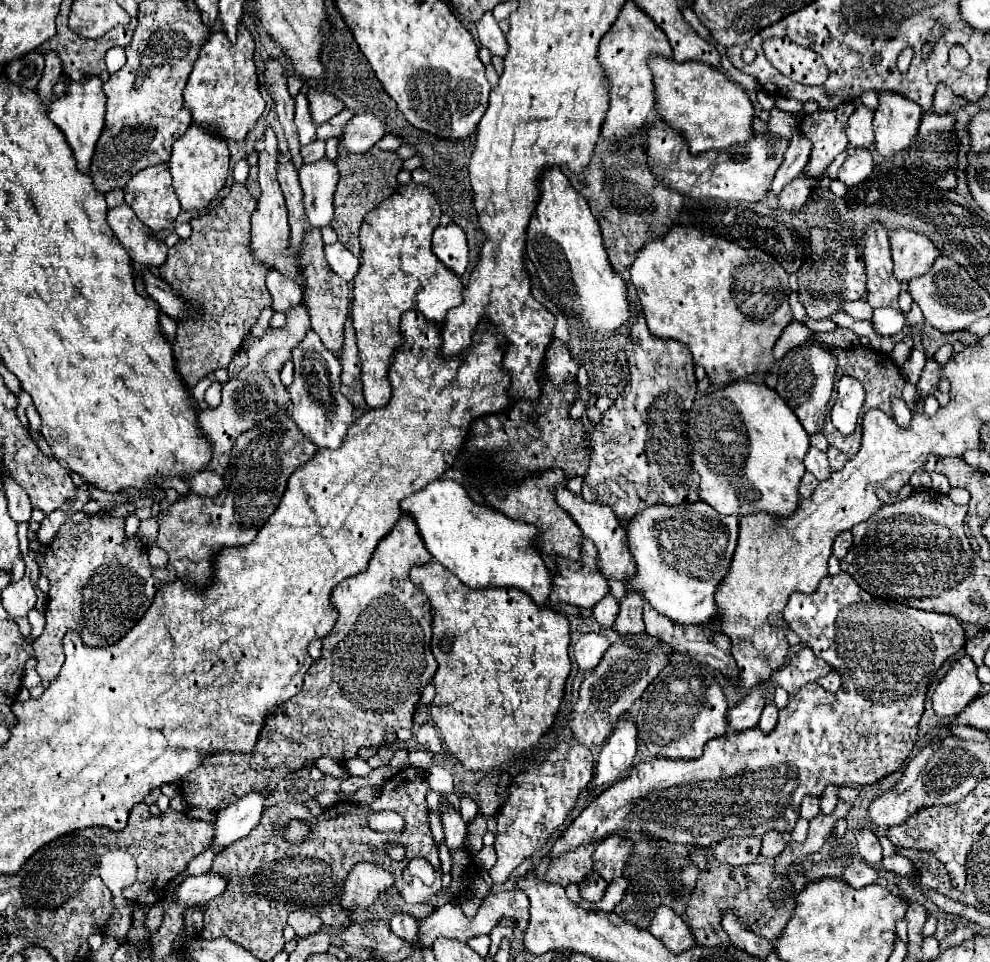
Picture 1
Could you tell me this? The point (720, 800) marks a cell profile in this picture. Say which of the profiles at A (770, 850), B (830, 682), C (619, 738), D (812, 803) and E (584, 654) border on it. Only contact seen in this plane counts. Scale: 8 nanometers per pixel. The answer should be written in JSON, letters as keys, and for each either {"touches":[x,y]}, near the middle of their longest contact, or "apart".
{"A":{"touches":[772,830]},"B":{"touches":[827,689]},"C":{"touches":[621,777]},"D":{"touches":[802,799]},"E":"apart"}

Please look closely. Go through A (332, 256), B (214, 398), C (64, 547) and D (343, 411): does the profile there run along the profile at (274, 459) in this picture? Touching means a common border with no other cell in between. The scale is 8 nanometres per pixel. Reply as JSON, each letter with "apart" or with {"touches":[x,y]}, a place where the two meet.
{"A":"apart","B":"apart","C":{"touches":[174,569]},"D":{"touches":[300,429]}}

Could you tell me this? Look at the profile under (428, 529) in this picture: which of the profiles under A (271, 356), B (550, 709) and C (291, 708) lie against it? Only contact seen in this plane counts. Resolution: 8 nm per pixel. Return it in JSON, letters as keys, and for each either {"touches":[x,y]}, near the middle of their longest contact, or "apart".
{"A":"apart","B":{"touches":[488,587]},"C":{"touches":[419,535]}}

